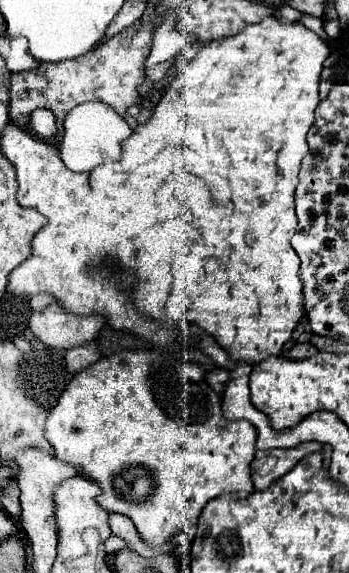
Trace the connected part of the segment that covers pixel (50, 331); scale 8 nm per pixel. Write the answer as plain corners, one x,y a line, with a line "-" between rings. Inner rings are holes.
58,300
50,302
44,310
32,312
28,322
44,346
64,350
94,340
104,324
106,320
102,316
70,316

